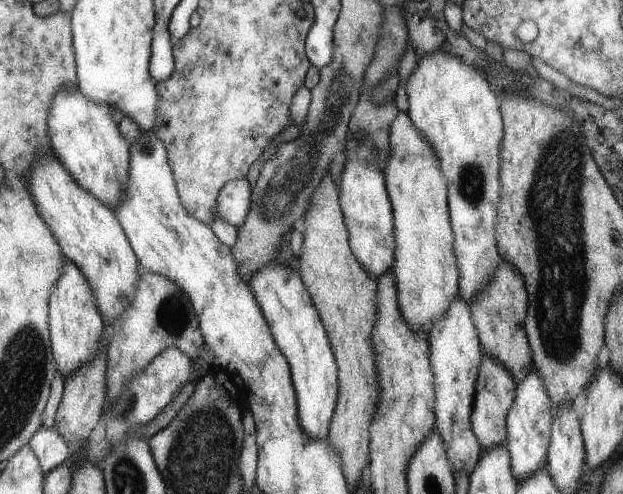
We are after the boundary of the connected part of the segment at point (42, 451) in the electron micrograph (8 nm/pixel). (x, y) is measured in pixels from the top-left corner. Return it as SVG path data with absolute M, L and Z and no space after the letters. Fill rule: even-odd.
M42 425L39 427L28 445L33 449L35 455L38 455L44 475L51 469L55 469L57 465L70 461L74 453L74 447L65 442L54 426L45 427Z

